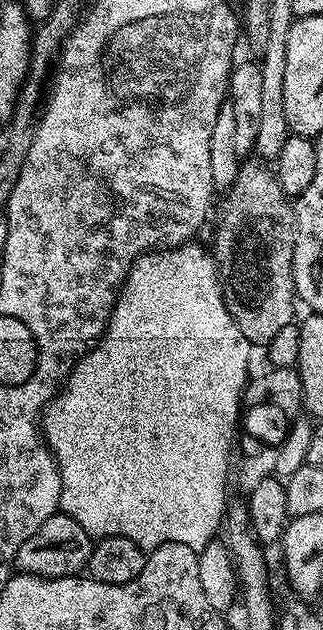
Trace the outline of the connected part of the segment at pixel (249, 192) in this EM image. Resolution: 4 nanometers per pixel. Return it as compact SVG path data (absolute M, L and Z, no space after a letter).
M253 160L242 161L241 167L239 168L239 176L237 177L236 186L232 186L224 197L222 197L225 199L221 202L221 215L217 218L217 235L213 238L211 253L214 261L217 263L217 272L221 276L221 289L225 291L225 303L227 304L229 311L232 312L233 318L241 326L243 336L247 336L247 340L250 344L258 344L257 342L267 344L283 328L292 326L295 322L293 313L296 312L299 302L297 289L293 283L293 257L295 256L295 240L297 239L297 212L289 195L283 192L283 188L279 184L274 167L265 160L256 160L257 162L249 161Z

